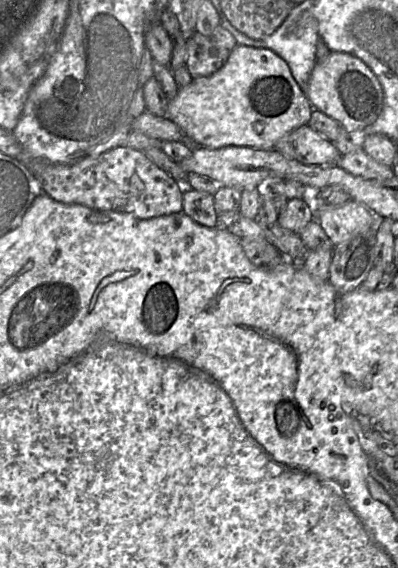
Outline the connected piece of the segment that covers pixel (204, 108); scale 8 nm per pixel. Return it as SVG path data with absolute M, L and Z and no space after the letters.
M237 45L218 71L207 77L193 79L189 85L179 88L177 95L168 102L165 117L181 129L193 146L209 149L226 146L270 149L292 130L308 124L313 109L288 64L280 56L270 49Z

